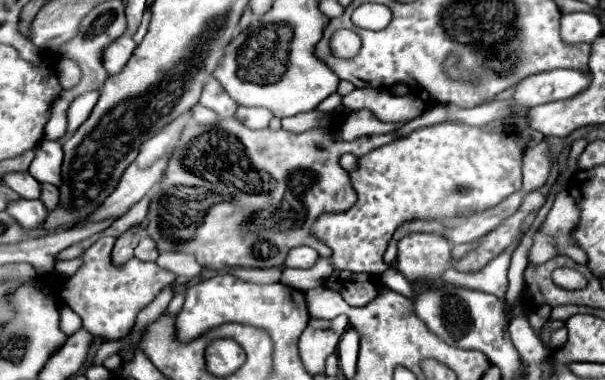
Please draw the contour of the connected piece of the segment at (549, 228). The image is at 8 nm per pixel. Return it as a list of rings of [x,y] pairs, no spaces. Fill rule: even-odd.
[[[568,191],[558,193],[544,223],[532,235],[532,247],[528,251],[528,265],[538,267],[556,255],[566,255],[576,263],[586,265],[587,257],[584,251],[576,247],[570,237],[566,237],[566,233],[574,227],[576,221],[578,221],[576,203],[568,195]]]

